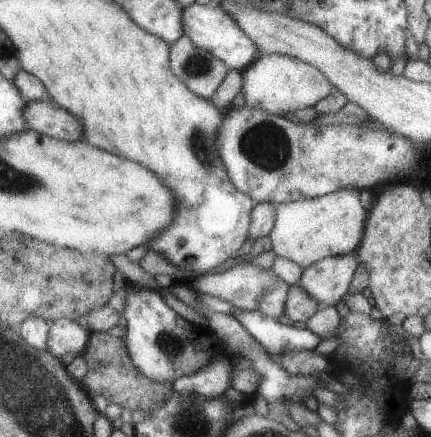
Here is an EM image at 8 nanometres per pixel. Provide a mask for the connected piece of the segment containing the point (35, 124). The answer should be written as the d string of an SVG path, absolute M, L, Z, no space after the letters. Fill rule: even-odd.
M31 101L25 114L31 129L62 141L75 142L84 138L81 121L53 101Z

